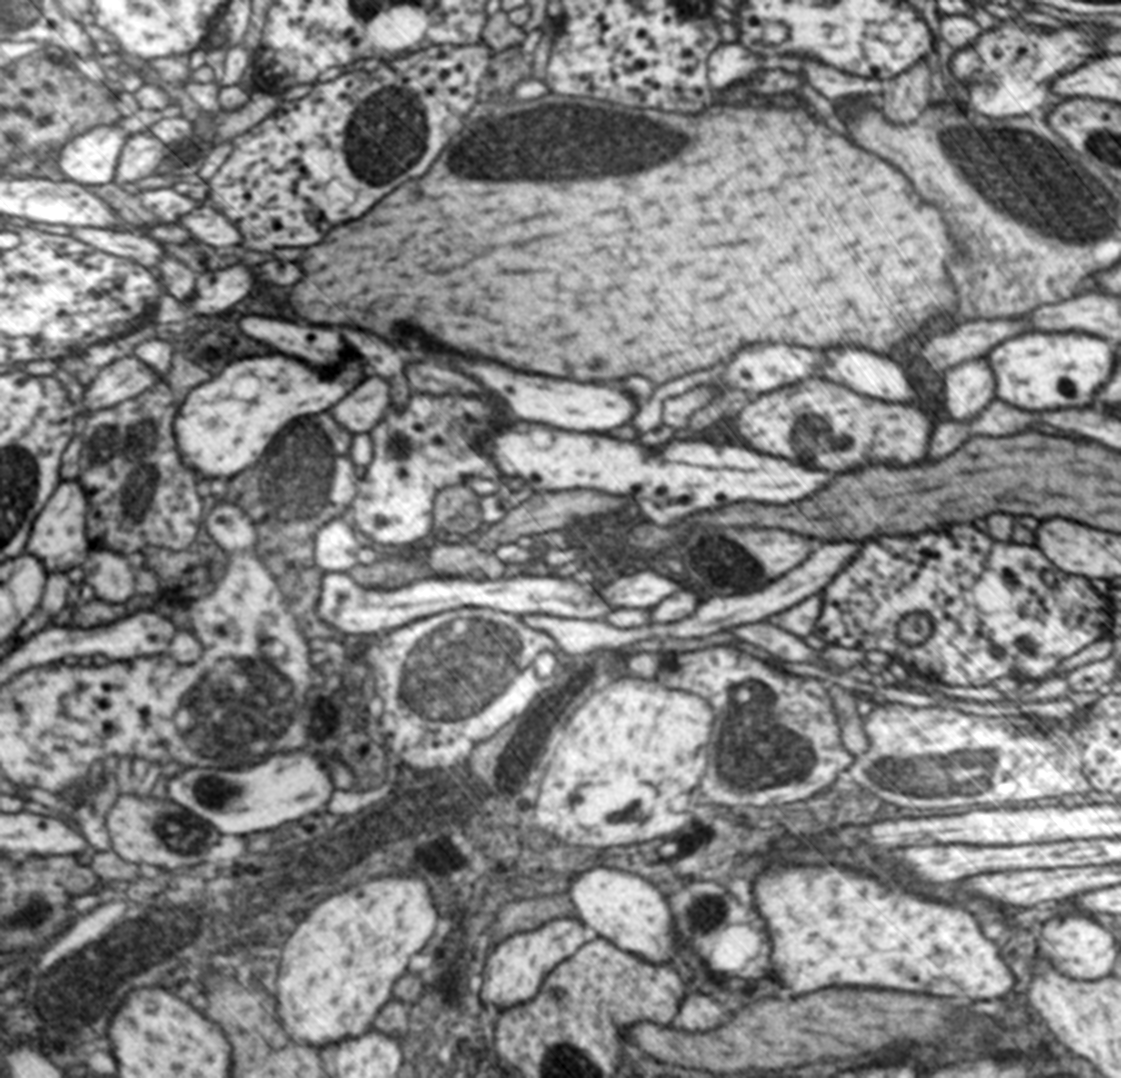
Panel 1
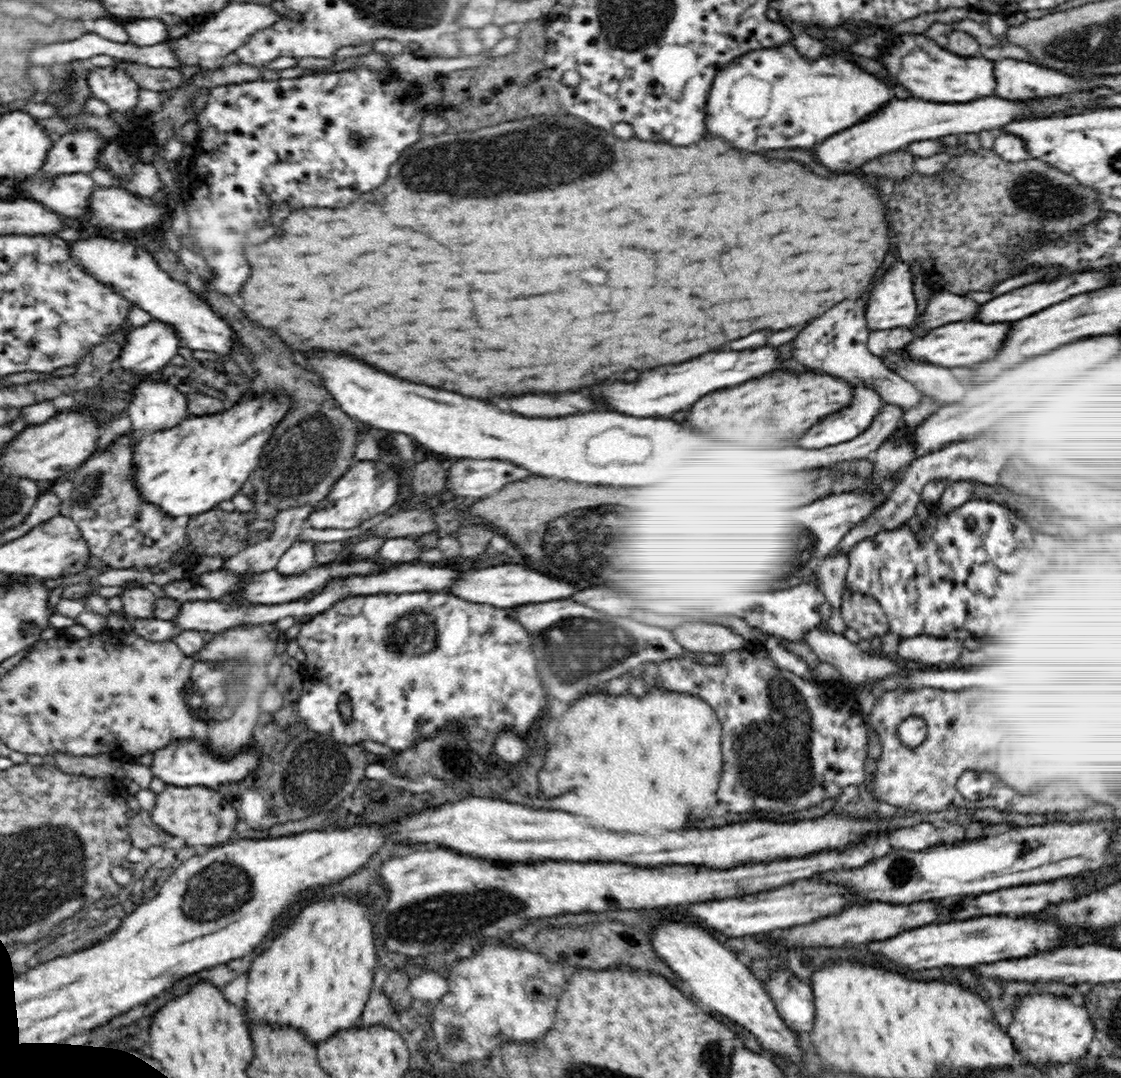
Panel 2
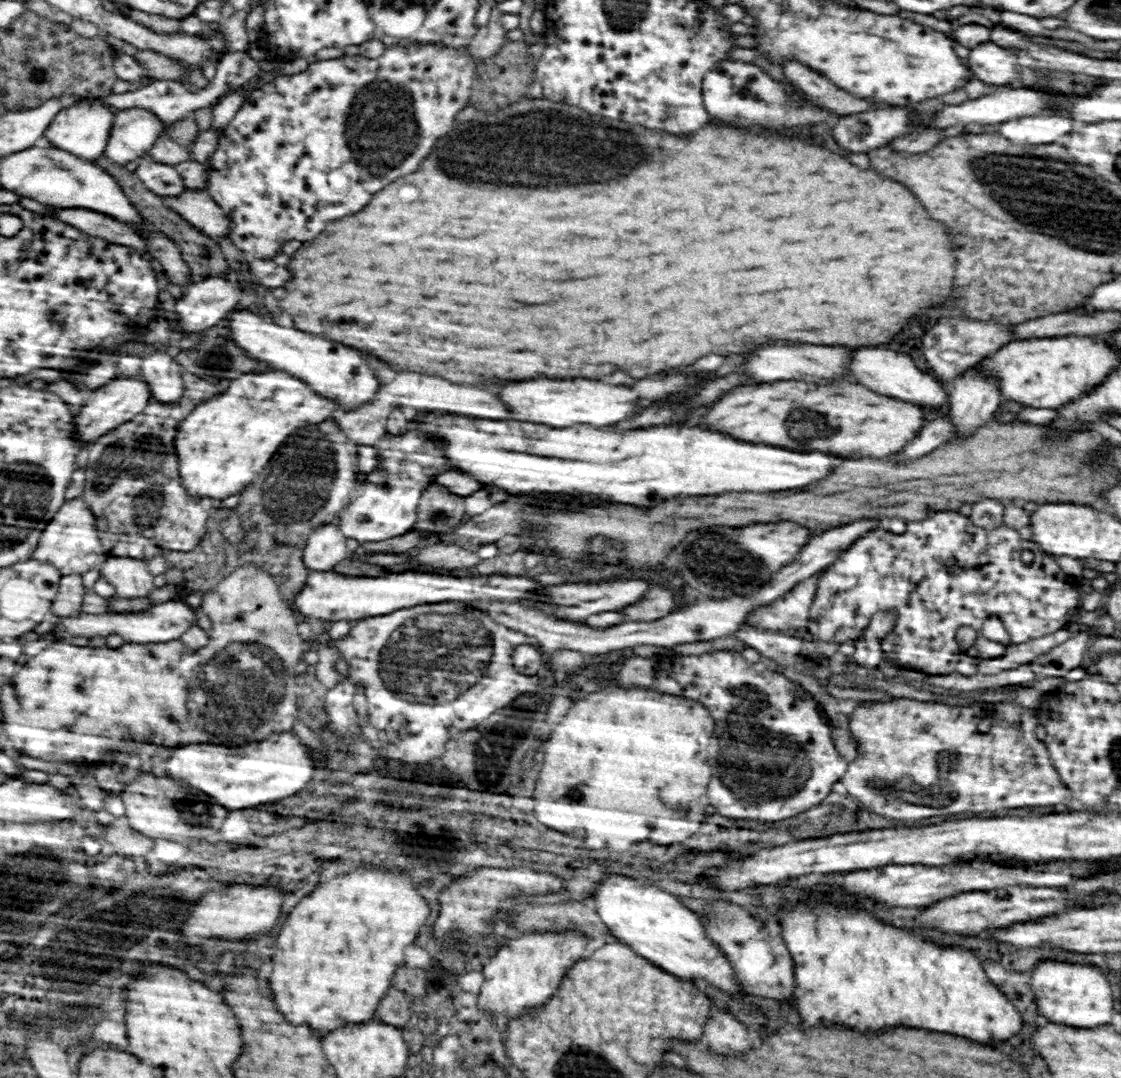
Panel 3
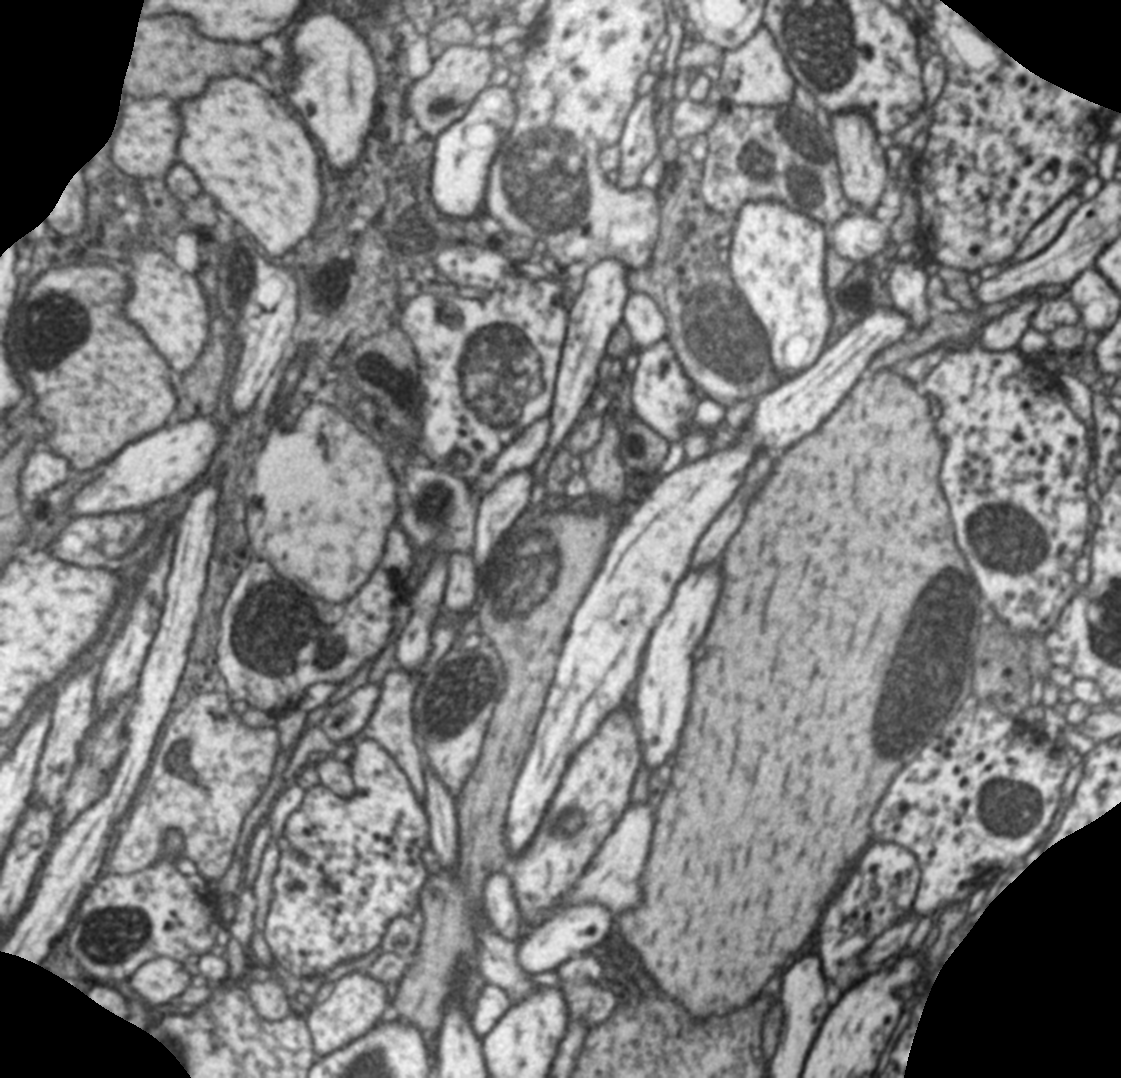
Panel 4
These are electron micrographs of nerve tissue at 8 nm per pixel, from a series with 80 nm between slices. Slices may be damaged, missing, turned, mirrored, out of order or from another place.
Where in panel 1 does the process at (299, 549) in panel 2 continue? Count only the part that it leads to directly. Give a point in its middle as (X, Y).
(337, 545)

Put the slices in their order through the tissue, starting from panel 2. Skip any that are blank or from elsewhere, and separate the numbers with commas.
2, 4, 3, 1

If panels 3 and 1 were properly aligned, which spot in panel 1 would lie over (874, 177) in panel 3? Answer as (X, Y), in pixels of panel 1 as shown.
(863, 156)

